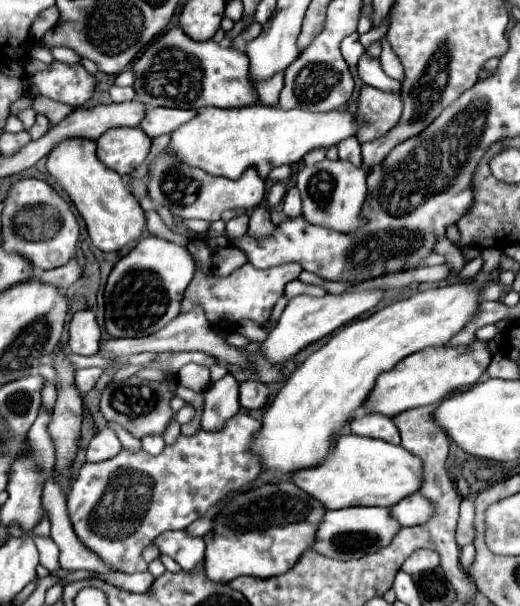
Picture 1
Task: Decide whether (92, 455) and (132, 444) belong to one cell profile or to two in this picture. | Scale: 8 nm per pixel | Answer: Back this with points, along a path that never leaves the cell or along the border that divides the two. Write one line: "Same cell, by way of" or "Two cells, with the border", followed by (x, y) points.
Two cells, with the border (106, 426), (109, 426), (111, 429), (115, 430), (115, 433), (117, 433), (117, 435), (119, 436), (122, 448)

